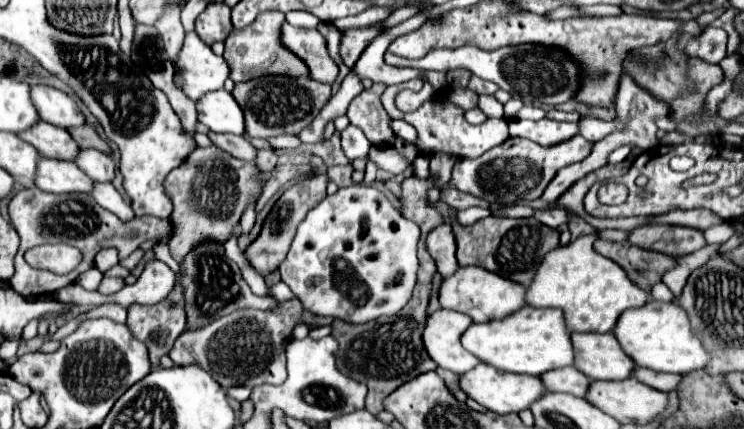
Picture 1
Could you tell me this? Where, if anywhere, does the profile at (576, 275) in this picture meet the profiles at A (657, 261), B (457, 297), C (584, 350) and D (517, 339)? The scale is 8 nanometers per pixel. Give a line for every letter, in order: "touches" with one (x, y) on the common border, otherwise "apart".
A: touches (619, 266)
B: touches (525, 296)
C: touches (592, 331)
D: touches (557, 308)

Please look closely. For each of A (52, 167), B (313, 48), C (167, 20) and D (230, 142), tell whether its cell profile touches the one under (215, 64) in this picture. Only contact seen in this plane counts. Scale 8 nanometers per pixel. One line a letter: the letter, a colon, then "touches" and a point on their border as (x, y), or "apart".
A: apart
B: apart
C: touches (179, 50)
D: apart

